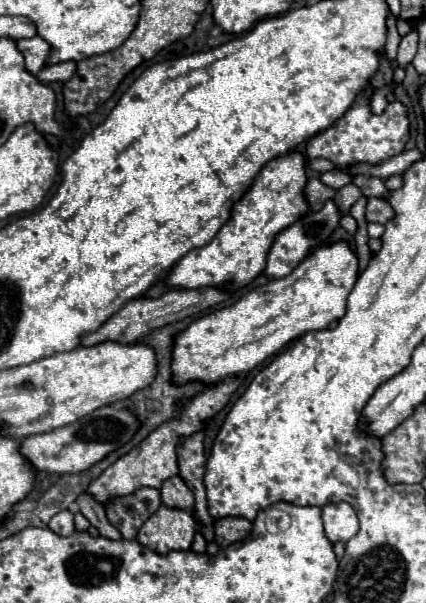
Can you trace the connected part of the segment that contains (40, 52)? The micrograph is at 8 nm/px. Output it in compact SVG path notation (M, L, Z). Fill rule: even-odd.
M34 36L34 38L26 38L26 40L18 40L16 46L26 60L26 70L36 76L44 68L46 58L50 54L48 42L44 42L40 36Z

